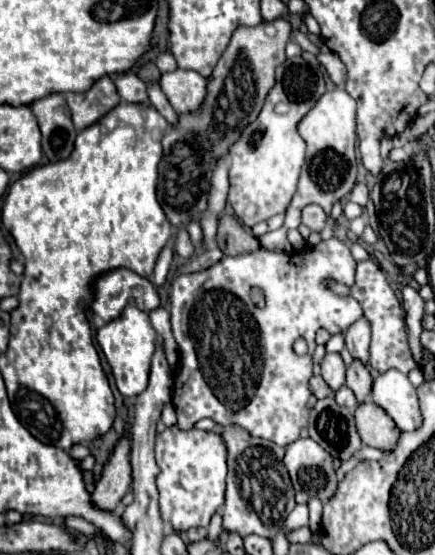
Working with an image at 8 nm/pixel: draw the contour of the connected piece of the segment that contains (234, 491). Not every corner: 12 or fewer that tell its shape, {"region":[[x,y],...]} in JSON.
{"region":[[211,419],[227,443],[223,529],[273,537],[295,507],[285,449]]}

